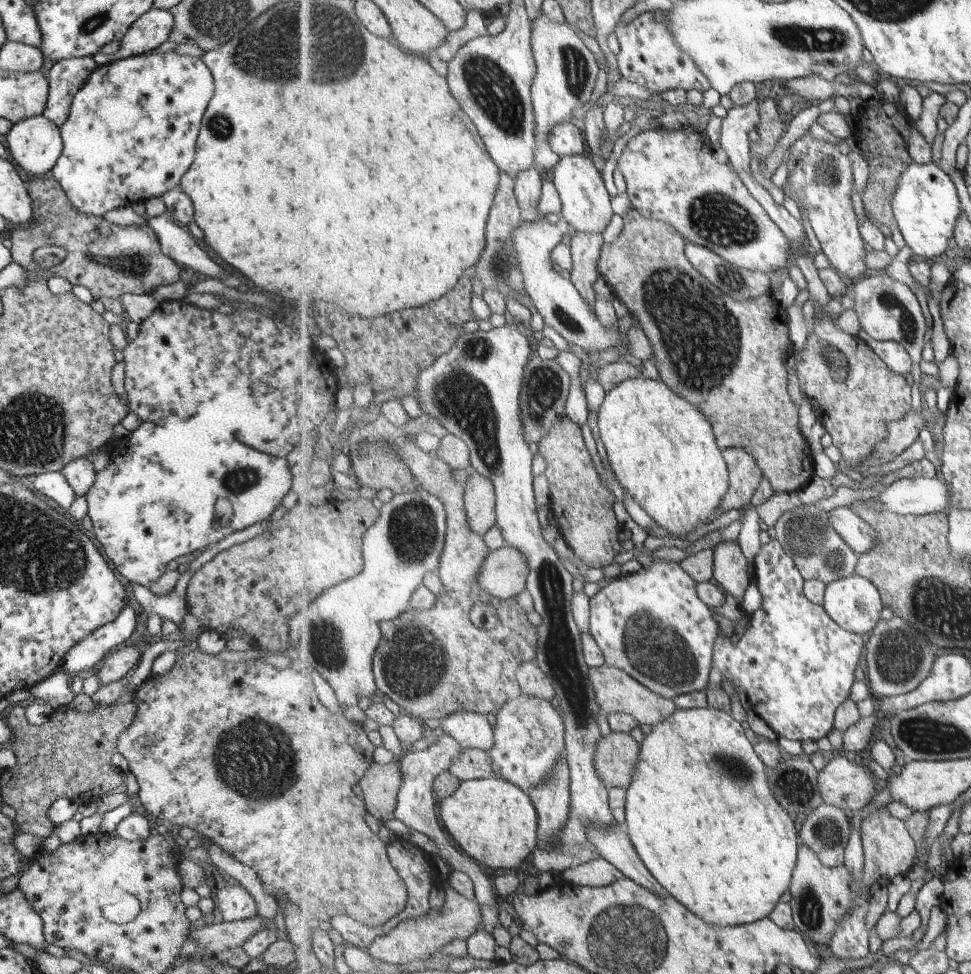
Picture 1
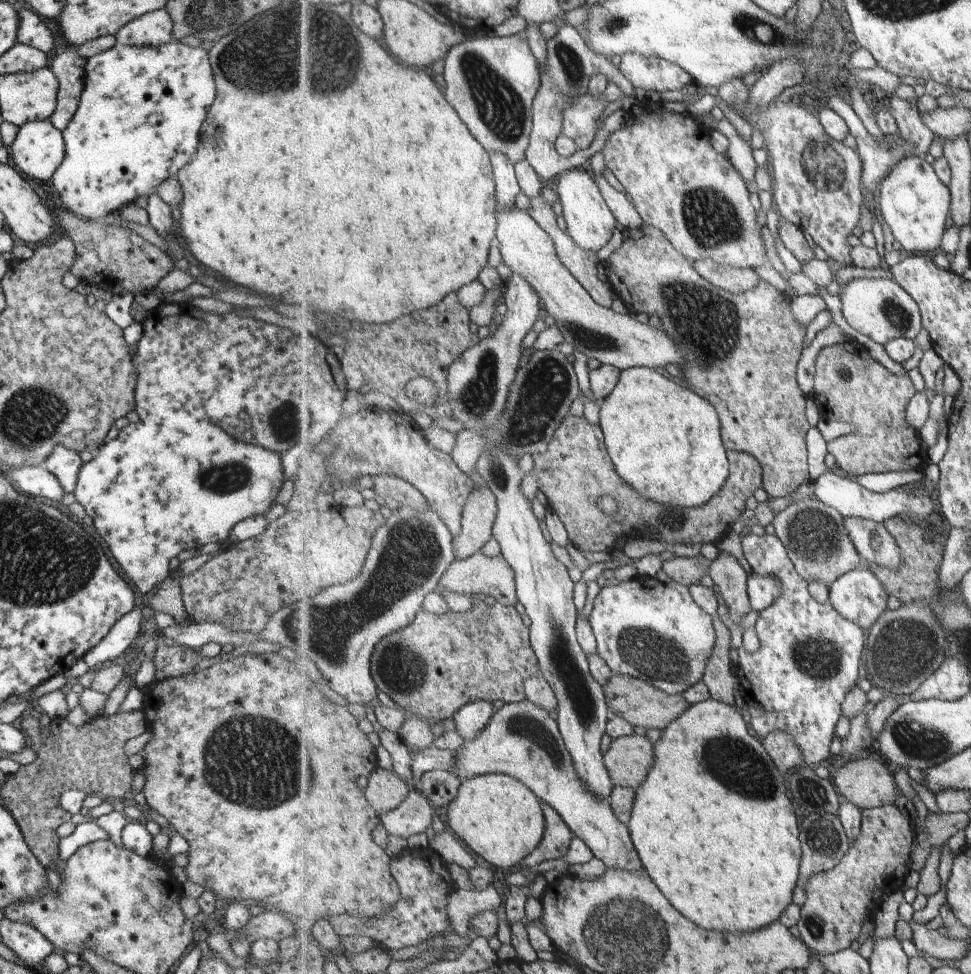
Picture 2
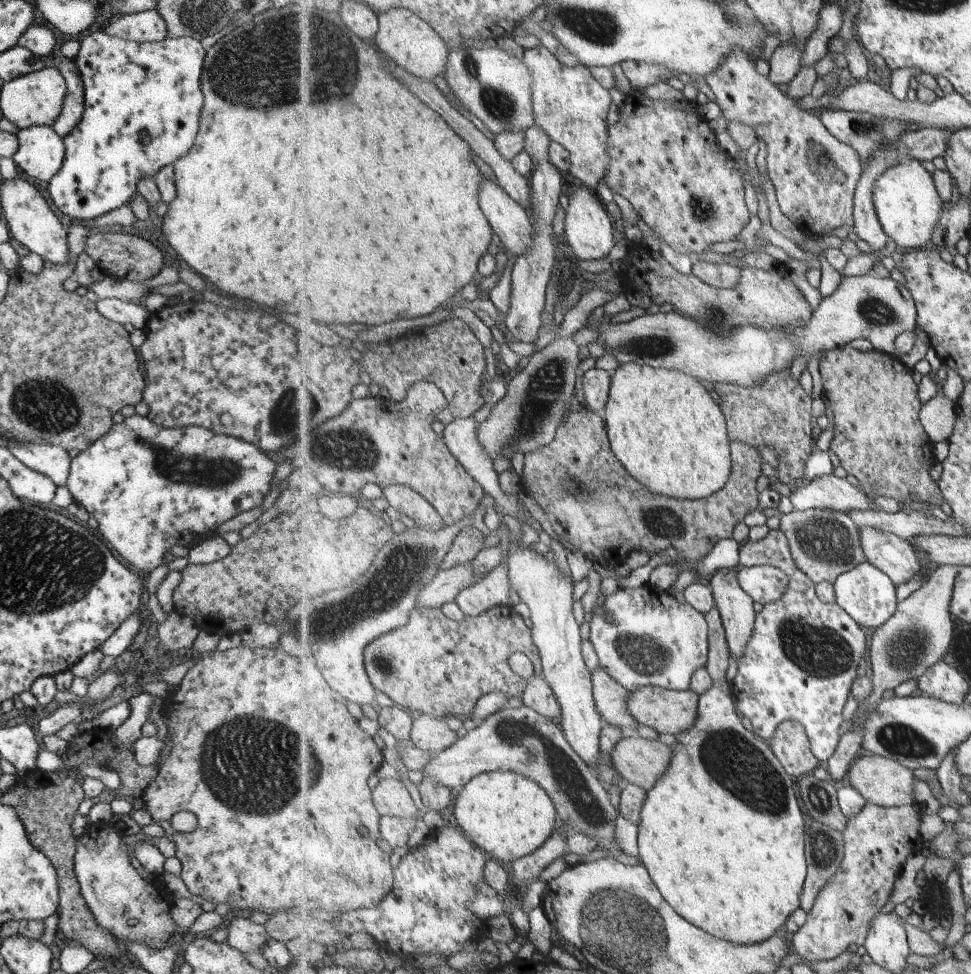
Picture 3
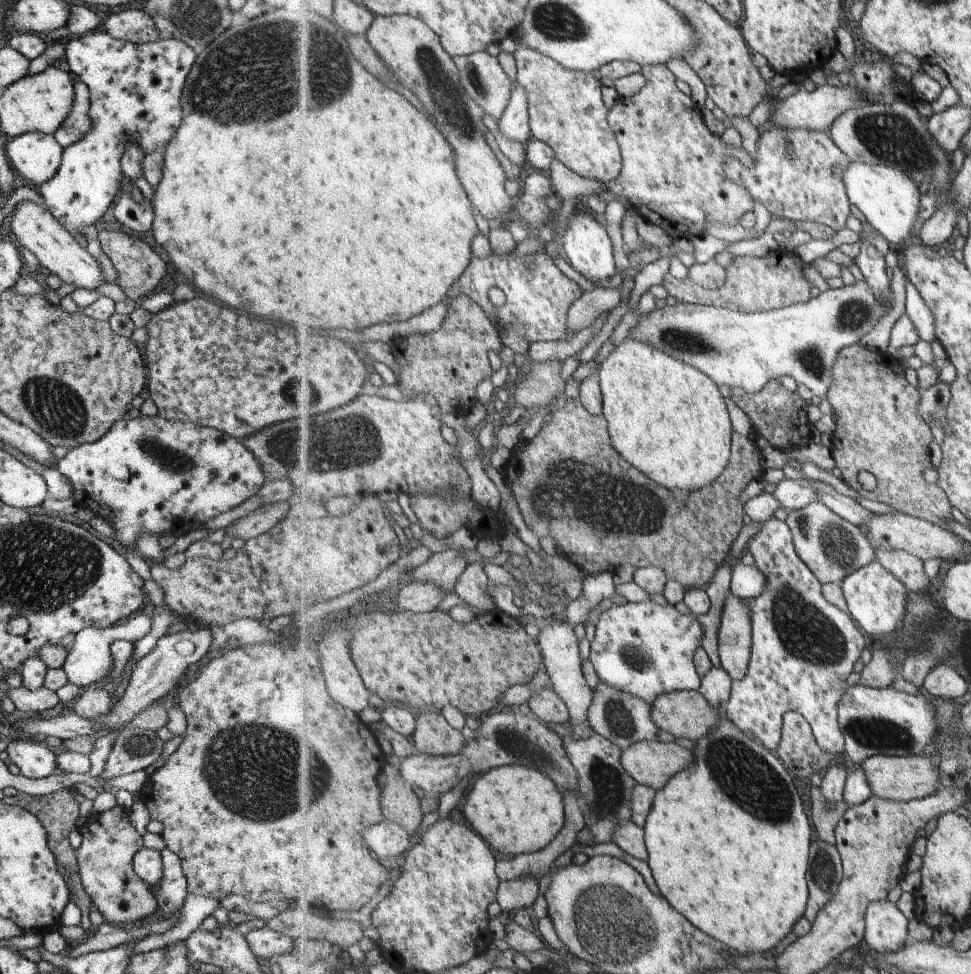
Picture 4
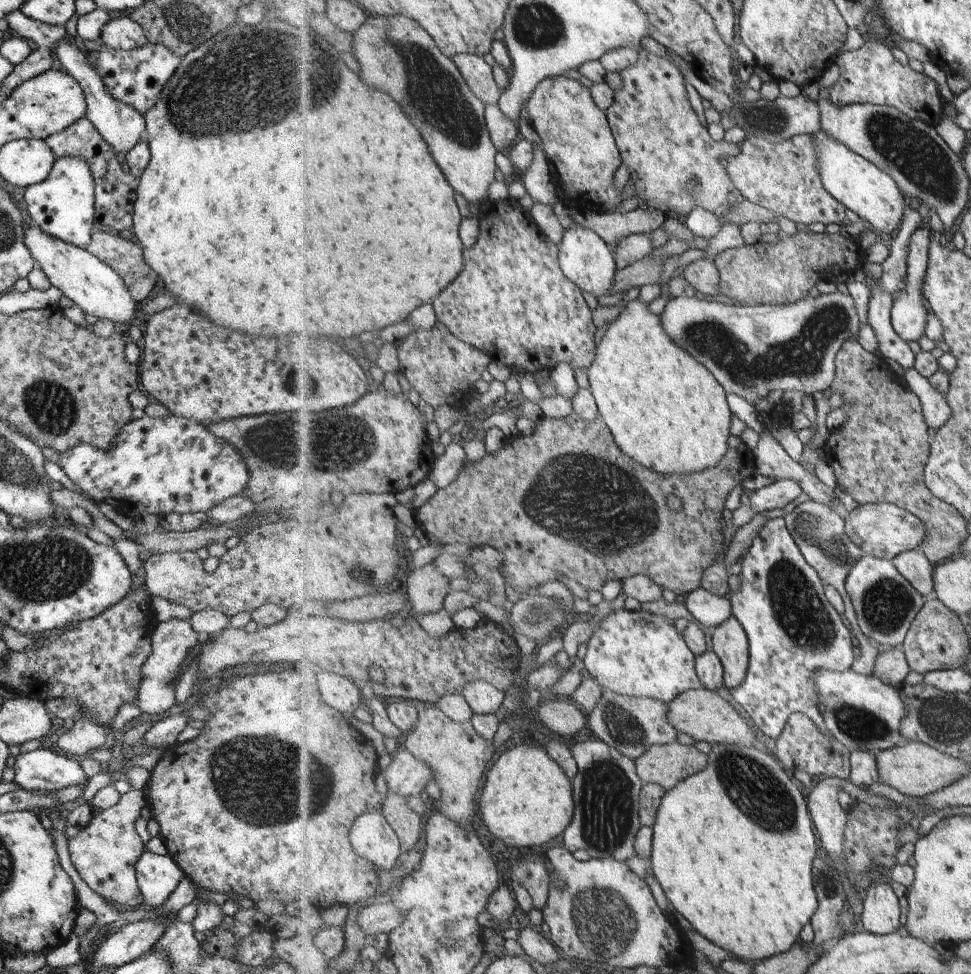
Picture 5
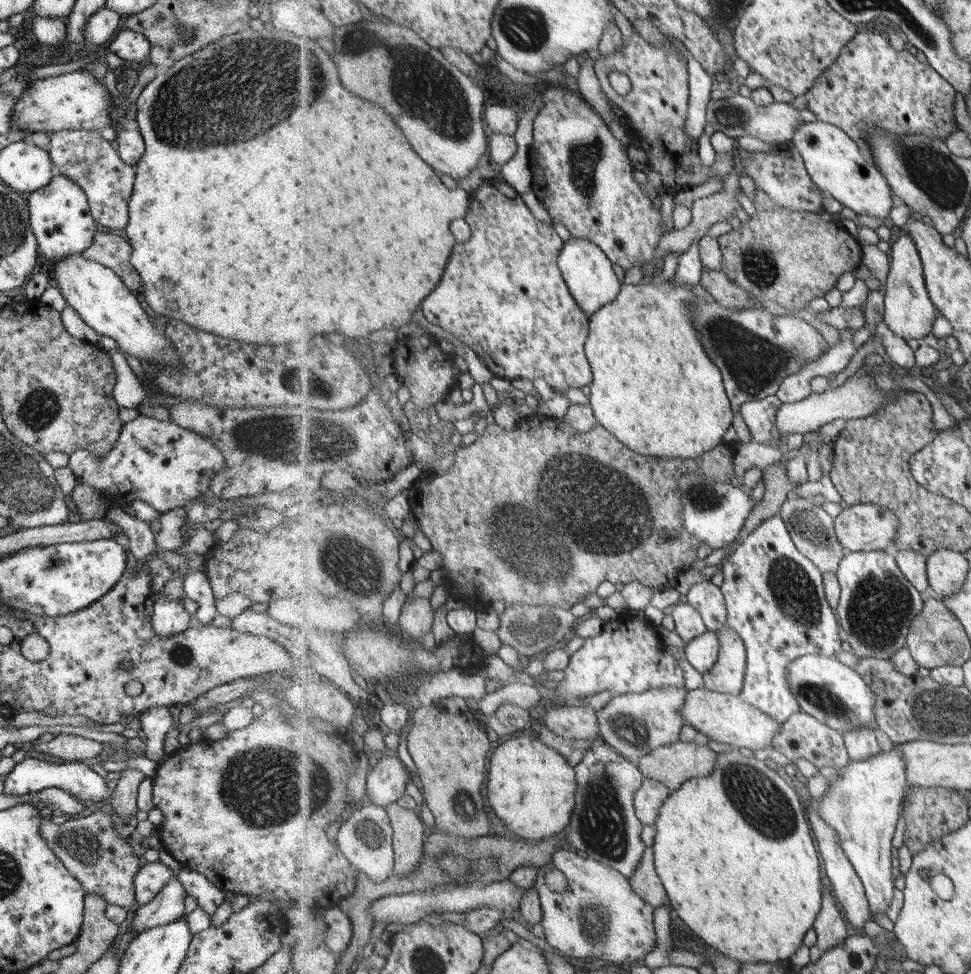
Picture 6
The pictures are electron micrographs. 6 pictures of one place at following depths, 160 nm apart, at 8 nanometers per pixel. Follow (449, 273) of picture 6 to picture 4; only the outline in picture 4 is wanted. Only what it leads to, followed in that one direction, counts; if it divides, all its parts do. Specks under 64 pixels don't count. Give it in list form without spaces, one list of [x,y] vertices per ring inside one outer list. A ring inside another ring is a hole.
[[[545,252],[524,256],[509,256],[509,253],[493,253],[483,258],[474,256],[461,280],[450,290],[449,296],[469,295],[487,314],[494,314],[502,328],[511,322],[521,322],[529,342],[564,340],[567,312],[571,304],[581,298],[584,290],[577,282],[567,278]],[[491,288],[500,288],[504,293],[506,301],[502,307],[493,306],[489,298]]]

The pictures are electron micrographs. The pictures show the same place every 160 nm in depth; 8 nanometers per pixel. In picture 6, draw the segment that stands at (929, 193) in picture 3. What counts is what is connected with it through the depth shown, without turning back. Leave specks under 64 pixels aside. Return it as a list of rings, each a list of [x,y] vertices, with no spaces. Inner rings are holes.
[[[817,120],[805,123],[795,133],[790,145],[799,149],[811,178],[843,206],[859,216],[871,216],[887,222],[891,210],[898,202],[886,176],[878,169],[858,145],[842,128]]]

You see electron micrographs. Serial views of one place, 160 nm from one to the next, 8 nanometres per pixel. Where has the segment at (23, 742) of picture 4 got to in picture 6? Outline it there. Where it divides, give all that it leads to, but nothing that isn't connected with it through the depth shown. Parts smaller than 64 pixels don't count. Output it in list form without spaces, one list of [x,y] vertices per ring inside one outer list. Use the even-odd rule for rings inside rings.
[[[27,758],[19,764],[15,764],[5,776],[1,792],[5,796],[23,796],[52,787],[68,792],[70,796],[81,803],[109,802],[112,795],[112,791],[105,786],[104,780],[91,770],[87,763],[53,764],[53,762],[35,760],[35,758]]]

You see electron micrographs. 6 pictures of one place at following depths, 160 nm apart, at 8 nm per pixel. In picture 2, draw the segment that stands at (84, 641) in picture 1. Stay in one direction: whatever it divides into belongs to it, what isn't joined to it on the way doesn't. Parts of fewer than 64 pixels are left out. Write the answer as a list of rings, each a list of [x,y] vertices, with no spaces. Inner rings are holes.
[[[141,603],[136,604],[111,626],[107,634],[95,646],[83,654],[81,659],[89,669],[104,666],[120,659],[124,650],[141,632],[139,627],[140,608]]]

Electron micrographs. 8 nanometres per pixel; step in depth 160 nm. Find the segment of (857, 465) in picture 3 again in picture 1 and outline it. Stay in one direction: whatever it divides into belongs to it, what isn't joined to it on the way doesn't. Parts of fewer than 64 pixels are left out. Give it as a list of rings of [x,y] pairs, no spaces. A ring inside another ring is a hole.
[[[817,317],[810,330],[806,347],[801,351],[797,365],[799,386],[813,405],[816,416],[821,418],[833,437],[833,444],[842,452],[841,461],[853,466],[867,458],[877,444],[889,436],[887,424],[904,419],[911,412],[911,386],[906,376],[894,373],[865,340],[857,335],[843,333],[833,317]]]

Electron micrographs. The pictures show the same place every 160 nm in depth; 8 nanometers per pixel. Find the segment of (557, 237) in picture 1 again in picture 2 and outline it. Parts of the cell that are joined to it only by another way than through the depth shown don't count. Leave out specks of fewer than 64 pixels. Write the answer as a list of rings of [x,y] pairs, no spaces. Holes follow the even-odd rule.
[[[517,208],[497,211],[498,230],[496,236],[503,263],[527,281],[539,295],[543,314],[553,318],[555,326],[565,337],[565,342],[601,364],[617,368],[665,366],[669,362],[678,364],[683,358],[674,340],[653,321],[645,324],[631,320],[615,310],[595,304],[584,284],[567,268],[557,256],[555,242],[531,216]]]

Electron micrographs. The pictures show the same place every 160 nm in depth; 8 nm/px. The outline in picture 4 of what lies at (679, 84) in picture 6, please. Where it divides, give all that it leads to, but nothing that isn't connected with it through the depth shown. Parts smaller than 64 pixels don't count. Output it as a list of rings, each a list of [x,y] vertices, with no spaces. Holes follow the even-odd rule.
[[[665,64],[645,65],[641,74],[646,80],[645,86],[632,97],[619,97],[615,106],[608,112],[611,128],[618,138],[623,164],[617,178],[603,181],[602,191],[613,194],[620,201],[626,200],[630,208],[638,212],[642,219],[659,226],[672,238],[697,236],[697,214],[707,214],[711,221],[718,221],[730,227],[741,226],[740,221],[753,208],[753,196],[747,188],[737,186],[725,176],[723,160],[725,156],[733,156],[744,166],[752,167],[755,164],[753,158],[745,148],[733,148],[725,144],[719,135],[711,132],[706,125],[702,109],[677,88],[677,78]],[[679,216],[683,216],[689,222],[679,222]]]

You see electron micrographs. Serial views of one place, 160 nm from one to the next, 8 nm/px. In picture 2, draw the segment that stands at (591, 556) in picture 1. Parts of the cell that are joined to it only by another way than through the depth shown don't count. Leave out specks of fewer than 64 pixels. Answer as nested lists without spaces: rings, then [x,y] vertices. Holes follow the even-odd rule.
[[[571,414],[558,428],[546,453],[535,453],[532,458],[539,489],[547,496],[548,507],[555,511],[562,520],[565,520],[568,537],[575,548],[590,552],[605,552],[605,550],[613,548],[617,544],[619,536],[629,534],[633,530],[633,526],[641,524],[641,522],[649,522],[653,528],[661,530],[661,536],[663,536],[663,532],[667,532],[665,538],[677,536],[677,532],[679,532],[679,536],[683,536],[683,542],[689,540],[689,536],[691,536],[691,544],[717,540],[731,528],[731,524],[737,518],[741,518],[739,516],[745,510],[747,498],[753,496],[759,488],[764,486],[764,468],[757,457],[743,451],[728,451],[728,459],[731,463],[730,478],[707,504],[700,507],[676,507],[658,503],[643,496],[628,482],[624,482],[622,476],[616,471],[610,452],[607,450],[606,436],[601,425],[593,425],[587,418]],[[601,496],[611,496],[617,502],[617,510],[613,514],[605,514],[603,510],[599,509]]]

